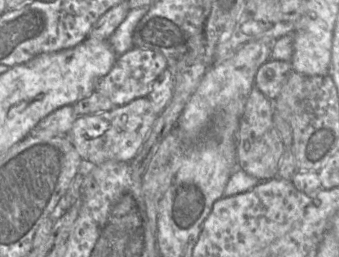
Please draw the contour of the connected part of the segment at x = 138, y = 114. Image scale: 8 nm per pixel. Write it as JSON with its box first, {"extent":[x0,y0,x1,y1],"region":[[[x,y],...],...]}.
{"extent":[67,97,157,165],"region":[[[148,97],[137,98],[109,111],[78,116],[67,134],[84,165],[99,165],[106,161],[130,162],[144,143],[157,120]]]}

